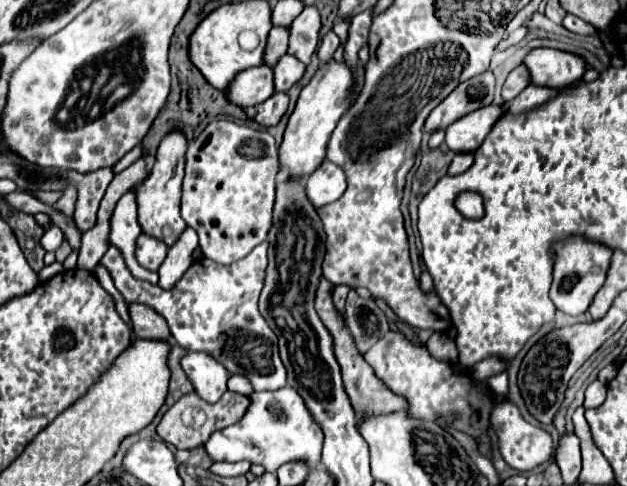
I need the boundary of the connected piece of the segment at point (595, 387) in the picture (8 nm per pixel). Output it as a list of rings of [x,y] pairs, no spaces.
[[[598,379],[589,384],[585,390],[585,408],[597,408],[605,402],[607,386]]]

